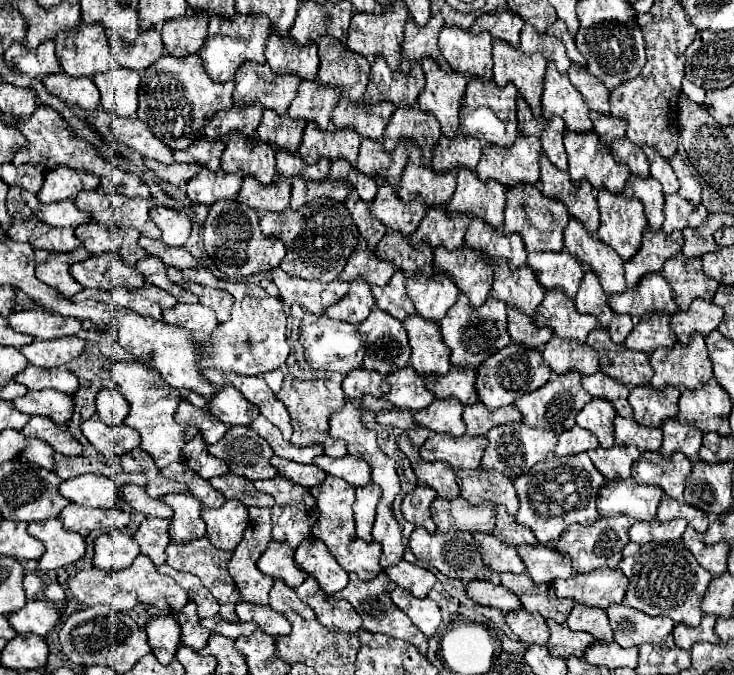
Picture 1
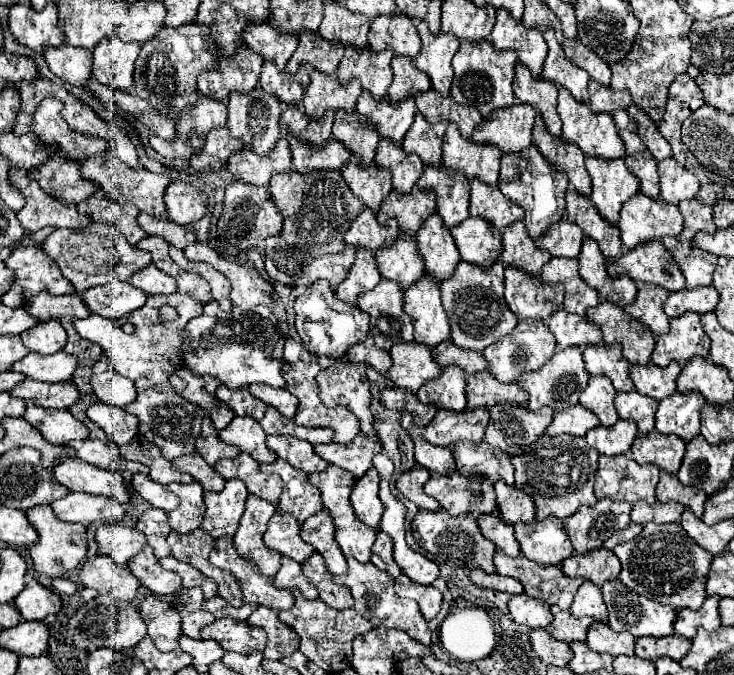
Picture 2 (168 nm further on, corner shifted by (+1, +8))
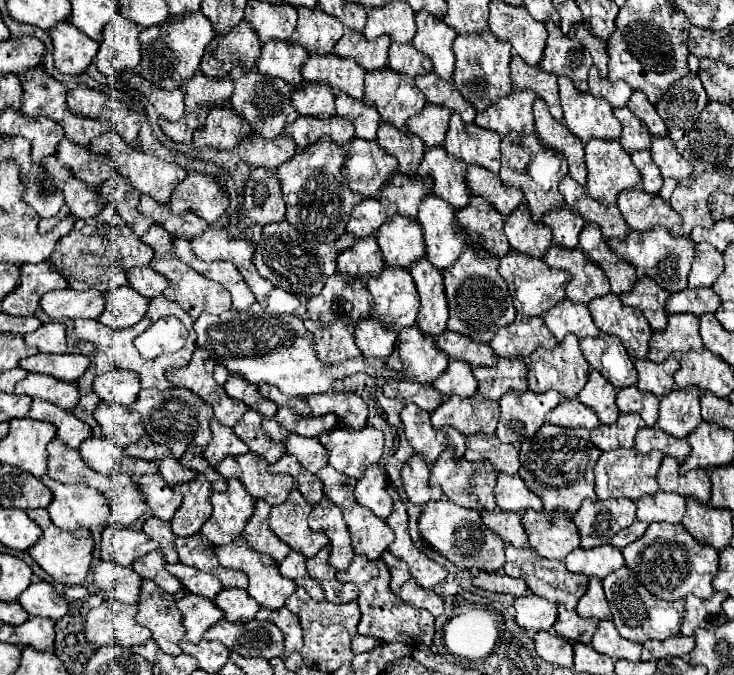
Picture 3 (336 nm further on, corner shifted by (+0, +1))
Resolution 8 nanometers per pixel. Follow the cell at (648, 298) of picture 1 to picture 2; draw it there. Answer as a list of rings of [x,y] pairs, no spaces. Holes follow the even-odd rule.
[[[647,241],[625,251],[615,263],[607,263],[607,271],[611,275],[629,275],[635,283],[655,283],[669,291],[681,291],[685,287],[679,265],[661,241]]]

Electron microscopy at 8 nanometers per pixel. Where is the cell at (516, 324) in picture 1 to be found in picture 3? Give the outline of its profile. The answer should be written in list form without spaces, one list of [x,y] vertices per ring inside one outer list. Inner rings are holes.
[[[510,250],[504,258],[500,258],[500,268],[498,272],[502,274],[502,278],[508,284],[510,296],[514,300],[516,312],[522,318],[534,318],[534,316],[544,316],[552,306],[556,306],[556,302],[564,300],[564,286],[568,282],[568,274],[564,274],[562,270],[552,270],[544,264],[544,260],[538,258],[528,258],[526,254],[520,254],[516,250]]]

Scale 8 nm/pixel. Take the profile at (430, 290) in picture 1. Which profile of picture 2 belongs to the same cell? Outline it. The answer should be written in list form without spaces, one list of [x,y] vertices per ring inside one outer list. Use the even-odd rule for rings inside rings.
[[[437,213],[429,215],[417,231],[417,245],[425,261],[425,273],[437,281],[449,279],[461,261],[455,241],[449,233],[451,231],[443,227],[443,219],[439,219]]]

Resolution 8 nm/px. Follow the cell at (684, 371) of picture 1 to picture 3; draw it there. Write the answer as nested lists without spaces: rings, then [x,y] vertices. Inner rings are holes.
[[[670,314],[666,330],[654,332],[650,338],[648,360],[660,364],[670,354],[688,350],[704,350],[704,342],[698,332],[698,318],[694,314]]]

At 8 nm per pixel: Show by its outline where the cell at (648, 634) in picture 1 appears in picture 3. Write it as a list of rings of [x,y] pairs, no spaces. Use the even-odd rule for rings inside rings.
[[[620,568],[612,574],[608,574],[604,580],[604,592],[606,600],[612,610],[612,620],[620,636],[632,640],[632,642],[646,642],[646,640],[666,640],[676,634],[680,634],[680,622],[682,622],[682,610],[684,600],[680,602],[660,602],[658,598],[652,598],[652,594],[646,594],[642,586],[636,586],[636,578],[628,574],[628,568]]]

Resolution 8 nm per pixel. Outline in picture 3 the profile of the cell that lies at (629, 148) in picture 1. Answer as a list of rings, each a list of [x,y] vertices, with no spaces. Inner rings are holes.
[[[616,108],[614,114],[622,124],[622,136],[620,136],[622,148],[628,154],[634,154],[638,150],[650,150],[652,136],[648,134],[644,122],[640,122],[640,118],[636,118],[628,108]]]

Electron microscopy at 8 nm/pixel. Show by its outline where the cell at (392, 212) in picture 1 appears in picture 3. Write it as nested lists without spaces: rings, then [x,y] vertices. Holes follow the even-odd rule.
[[[382,122],[378,128],[378,144],[384,152],[388,152],[398,160],[400,172],[404,176],[418,174],[418,166],[426,152],[426,146],[424,142],[420,142],[420,138],[412,138],[408,132],[396,130],[394,126]]]

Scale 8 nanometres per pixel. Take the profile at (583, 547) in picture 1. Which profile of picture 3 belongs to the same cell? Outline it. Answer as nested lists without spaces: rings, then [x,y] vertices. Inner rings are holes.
[[[598,500],[582,504],[574,516],[580,534],[580,548],[596,548],[610,542],[614,534],[628,528],[636,520],[636,504],[632,500]]]

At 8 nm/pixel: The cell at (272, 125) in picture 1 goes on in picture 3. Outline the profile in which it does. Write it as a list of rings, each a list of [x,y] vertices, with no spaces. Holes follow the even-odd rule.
[[[268,42],[268,46],[262,46],[256,68],[264,76],[284,78],[292,90],[298,90],[302,84],[302,66],[306,60],[308,52],[302,46],[290,42]]]

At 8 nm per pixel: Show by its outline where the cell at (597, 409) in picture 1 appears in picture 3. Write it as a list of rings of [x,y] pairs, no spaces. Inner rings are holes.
[[[592,370],[586,386],[578,394],[578,400],[584,406],[588,406],[590,410],[594,410],[602,424],[612,424],[620,416],[620,410],[614,402],[616,392],[618,392],[616,386],[612,386],[608,380],[600,378],[600,374],[596,374],[596,370]]]

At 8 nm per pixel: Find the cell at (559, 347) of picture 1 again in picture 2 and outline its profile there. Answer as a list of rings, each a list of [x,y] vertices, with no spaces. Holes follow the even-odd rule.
[[[565,309],[555,311],[555,315],[551,315],[547,323],[551,333],[557,339],[559,349],[573,347],[573,345],[587,347],[587,345],[597,345],[603,341],[599,327],[595,327],[587,317],[579,319],[579,315],[571,315]]]

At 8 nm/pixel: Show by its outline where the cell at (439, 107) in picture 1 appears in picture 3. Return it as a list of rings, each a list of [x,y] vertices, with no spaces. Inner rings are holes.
[[[416,14],[416,36],[412,40],[412,46],[426,54],[434,64],[434,74],[442,80],[450,80],[454,74],[454,52],[452,42],[456,38],[456,32],[446,26],[442,20],[432,18],[430,14]]]

